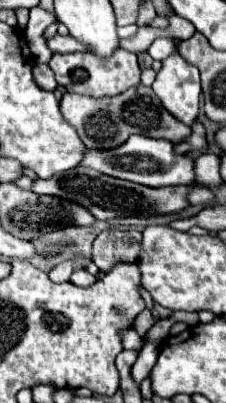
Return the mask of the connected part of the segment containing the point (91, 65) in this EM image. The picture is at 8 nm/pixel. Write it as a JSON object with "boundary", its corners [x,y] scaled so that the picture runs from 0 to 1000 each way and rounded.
{"boundary":[[[518,122],[482,151],[447,151],[403,132],[243,132],[217,151],[217,166],[243,181],[261,211],[279,211],[305,231],[394,236],[394,241],[465,241],[465,236],[527,236],[571,216],[624,206],[624,166],[606,156],[606,136],[562,122]]]}

